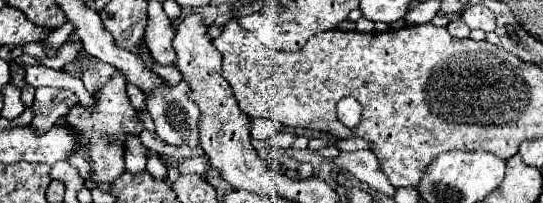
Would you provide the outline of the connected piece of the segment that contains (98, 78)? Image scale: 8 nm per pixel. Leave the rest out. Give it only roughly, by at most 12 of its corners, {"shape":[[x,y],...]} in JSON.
{"shape":[[83,49],[77,61],[89,63],[87,71],[79,73],[89,93],[109,81],[115,71],[107,63],[93,59]]}

